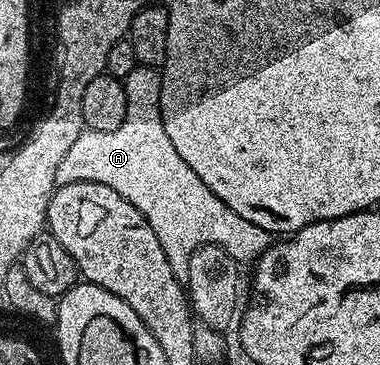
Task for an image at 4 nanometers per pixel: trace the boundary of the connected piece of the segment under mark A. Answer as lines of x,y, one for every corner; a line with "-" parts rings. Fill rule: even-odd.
139,65
123,82
127,93
127,117
123,125
119,125
119,129
114,131
86,129
79,137
75,137
75,145
71,145
67,157
59,161
55,173
56,186
62,187
79,181
102,183
115,189
119,197
131,201
131,205
135,205
135,209
139,209
139,213
147,217
151,229
155,229
155,237
159,237
159,245
163,245
163,253
167,253
167,261
175,277
182,281
187,277
187,265
191,261
191,253
195,253
195,249
199,249
206,241
241,239
246,235
249,239
257,239
258,252
266,251
271,245
270,232
264,231
259,225
245,224
243,217
239,217
230,207
223,205
223,201
219,201
219,197
215,197
215,193
211,193
211,189
207,189
203,181
199,181
197,174
191,170
191,165
187,165
187,161
183,161
183,157
175,153
175,145
171,145
171,137
167,137
167,129
163,129
161,120
160,74
152,67

